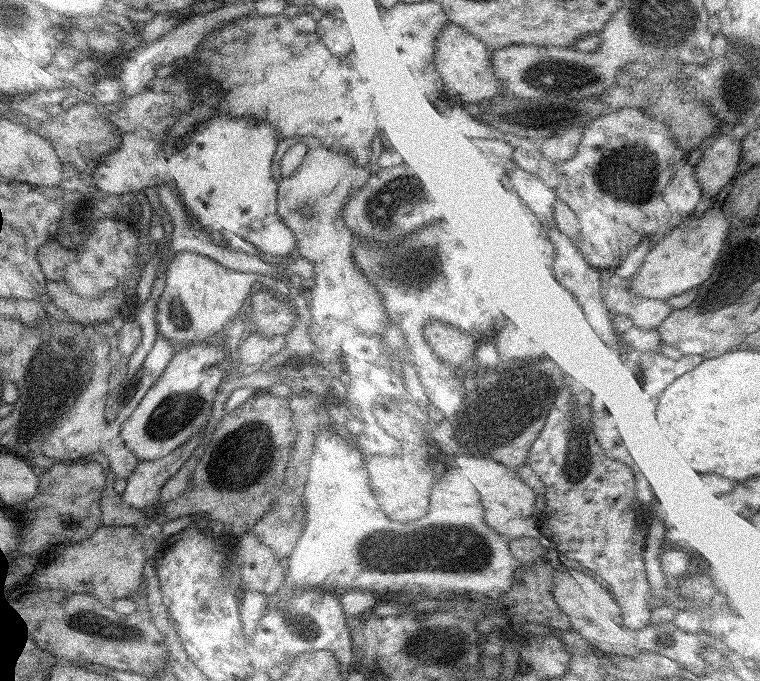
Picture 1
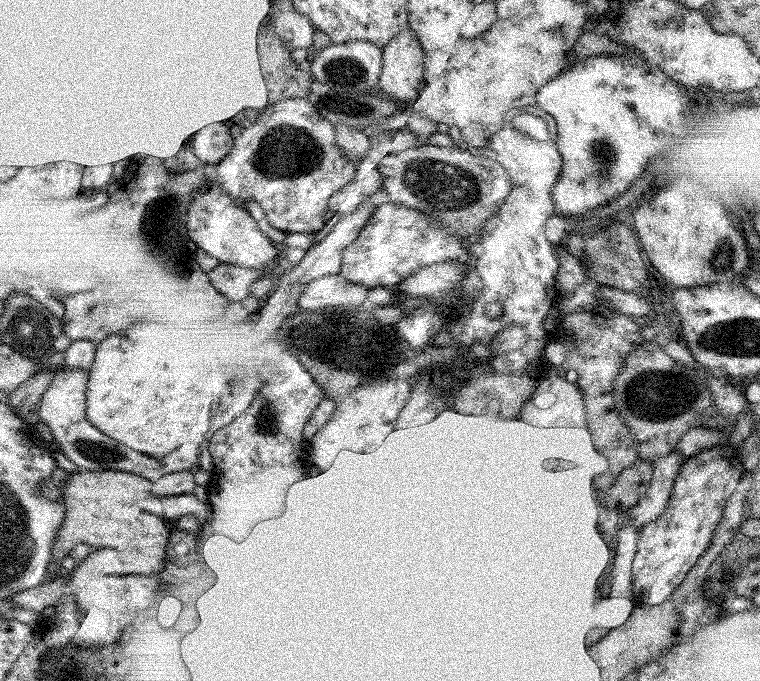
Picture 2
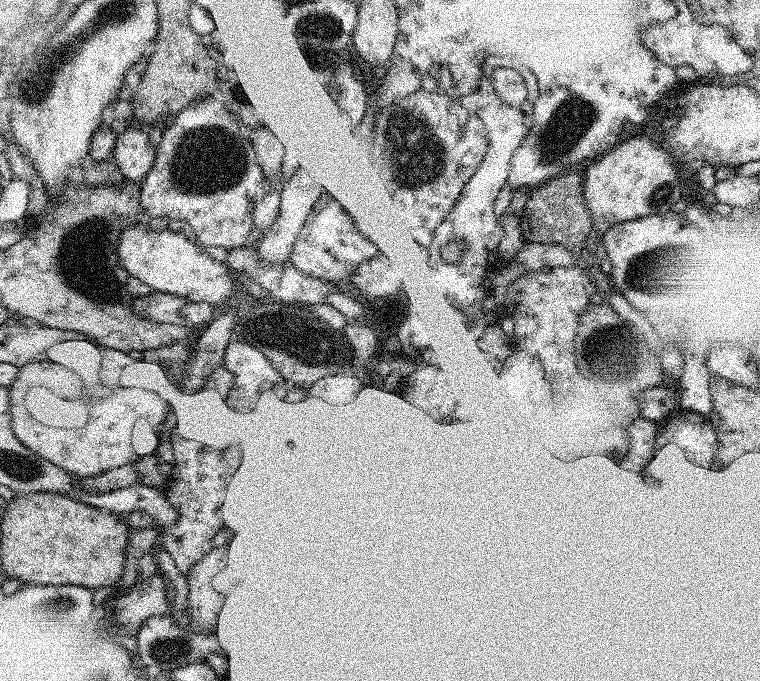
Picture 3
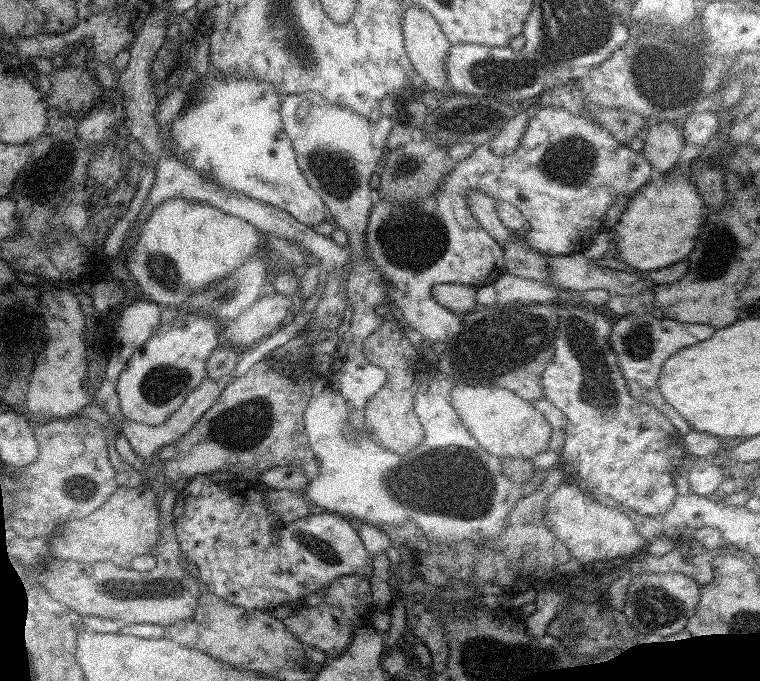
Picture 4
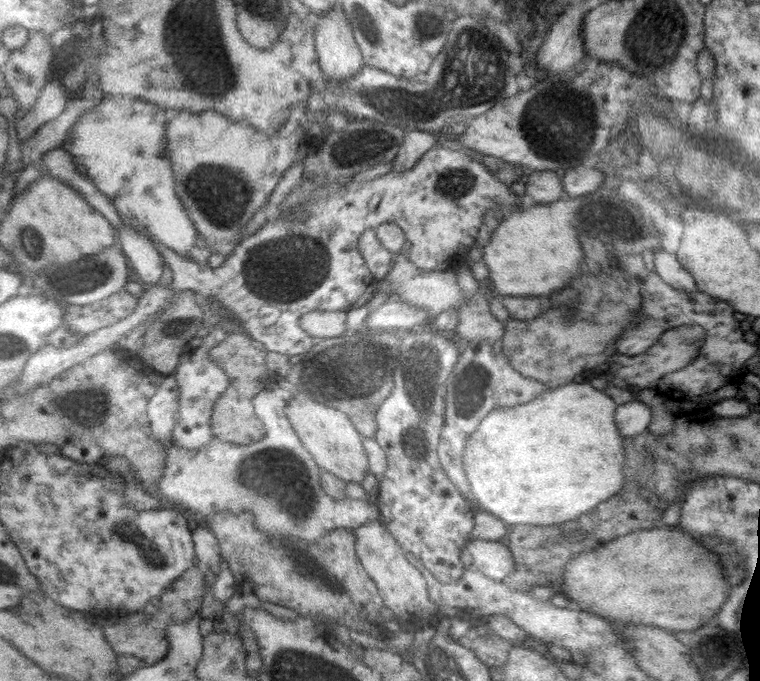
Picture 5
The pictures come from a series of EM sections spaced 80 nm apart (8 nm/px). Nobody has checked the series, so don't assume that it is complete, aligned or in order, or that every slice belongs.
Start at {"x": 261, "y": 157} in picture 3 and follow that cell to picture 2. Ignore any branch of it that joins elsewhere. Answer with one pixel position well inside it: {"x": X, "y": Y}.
{"x": 353, "y": 142}

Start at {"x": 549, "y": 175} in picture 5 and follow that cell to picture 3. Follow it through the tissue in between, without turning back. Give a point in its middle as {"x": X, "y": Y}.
{"x": 135, "y": 156}

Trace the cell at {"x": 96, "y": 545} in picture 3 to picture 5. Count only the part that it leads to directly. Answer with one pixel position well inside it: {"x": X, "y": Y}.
{"x": 663, "y": 579}

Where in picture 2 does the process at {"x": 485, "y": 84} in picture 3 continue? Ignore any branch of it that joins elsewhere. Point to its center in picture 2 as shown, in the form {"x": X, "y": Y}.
{"x": 519, "y": 262}

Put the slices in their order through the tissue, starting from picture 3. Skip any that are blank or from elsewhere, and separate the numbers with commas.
3, 2, 1, 4, 5

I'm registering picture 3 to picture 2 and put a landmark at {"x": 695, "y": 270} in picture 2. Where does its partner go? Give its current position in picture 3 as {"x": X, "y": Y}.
{"x": 630, "y": 205}

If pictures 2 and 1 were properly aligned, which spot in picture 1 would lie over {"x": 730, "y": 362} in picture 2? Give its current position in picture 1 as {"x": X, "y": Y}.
{"x": 185, "y": 436}

